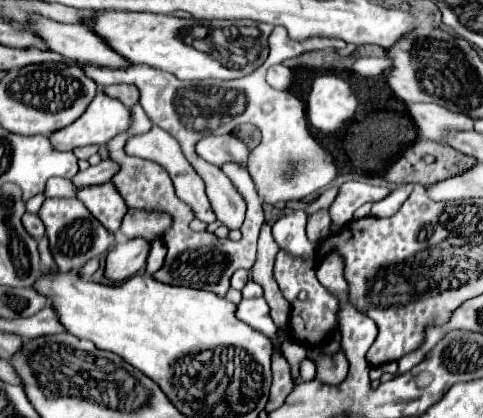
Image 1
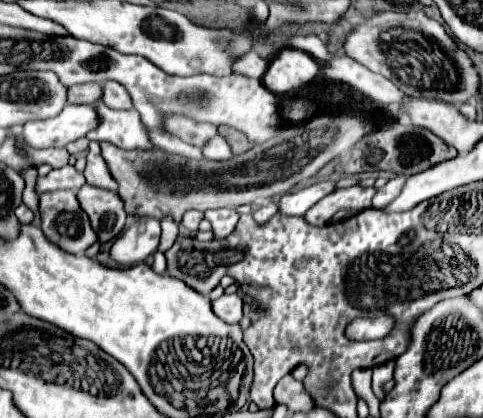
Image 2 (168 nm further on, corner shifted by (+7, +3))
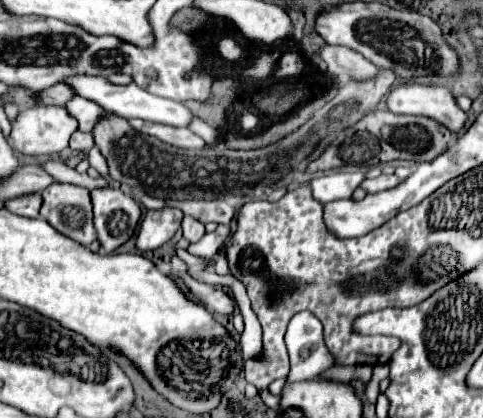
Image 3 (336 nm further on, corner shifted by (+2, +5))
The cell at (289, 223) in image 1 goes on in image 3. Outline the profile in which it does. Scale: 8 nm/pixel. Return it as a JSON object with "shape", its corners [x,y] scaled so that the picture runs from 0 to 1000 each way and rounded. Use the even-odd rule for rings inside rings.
{"shape":[[[694,411],[681,421],[665,421],[644,431],[648,474],[656,474],[665,488],[706,474],[727,474],[735,450],[756,431],[752,411]]]}

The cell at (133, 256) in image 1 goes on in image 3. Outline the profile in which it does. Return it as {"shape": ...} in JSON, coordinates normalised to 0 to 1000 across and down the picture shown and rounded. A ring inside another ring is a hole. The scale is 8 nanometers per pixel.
{"shape":[[[342,493],[333,502],[308,502],[296,531],[288,536],[284,593],[300,603],[337,589],[375,545],[375,526],[379,526],[379,507],[371,498]]]}

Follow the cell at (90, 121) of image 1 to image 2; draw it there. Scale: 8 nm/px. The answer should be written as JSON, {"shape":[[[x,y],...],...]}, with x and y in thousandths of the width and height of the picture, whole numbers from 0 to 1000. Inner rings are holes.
{"shape":[[[141,249],[116,282],[50,297],[46,330],[62,354],[128,354],[203,301],[207,278],[190,249]]]}

